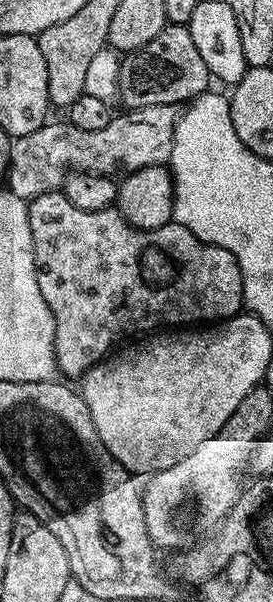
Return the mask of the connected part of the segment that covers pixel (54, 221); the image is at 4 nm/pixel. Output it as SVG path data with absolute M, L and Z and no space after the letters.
M62 191L35 197L29 202L29 207L28 223L32 227L40 295L44 295L48 311L52 311L54 354L57 372L63 373L63 378L85 377L93 365L97 365L115 348L113 345L118 337L133 338L163 327L198 327L206 323L202 321L221 323L243 312L242 276L238 260L224 247L196 239L188 227L171 223L155 229L137 229L129 225L114 207L80 211L80 207L73 205Z

